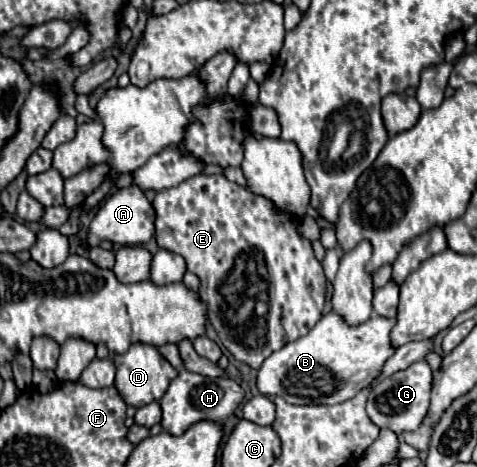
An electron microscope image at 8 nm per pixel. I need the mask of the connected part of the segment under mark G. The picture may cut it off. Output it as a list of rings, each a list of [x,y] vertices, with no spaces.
[[[415,362],[407,370],[395,372],[393,376],[375,384],[367,398],[367,414],[379,428],[389,428],[393,432],[415,432],[429,410],[431,396],[431,368],[427,362]]]

